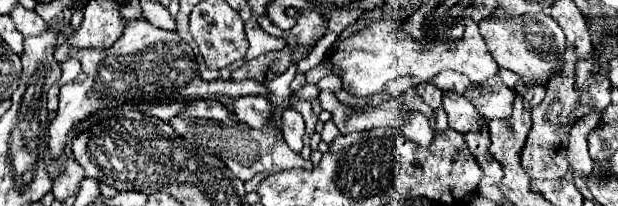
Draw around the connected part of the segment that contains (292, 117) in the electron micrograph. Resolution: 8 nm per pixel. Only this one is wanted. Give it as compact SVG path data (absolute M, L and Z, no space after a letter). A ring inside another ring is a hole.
M286 108L282 112L282 136L286 140L286 144L294 150L300 152L302 150L302 136L304 136L304 120L302 114L296 112L294 108Z

